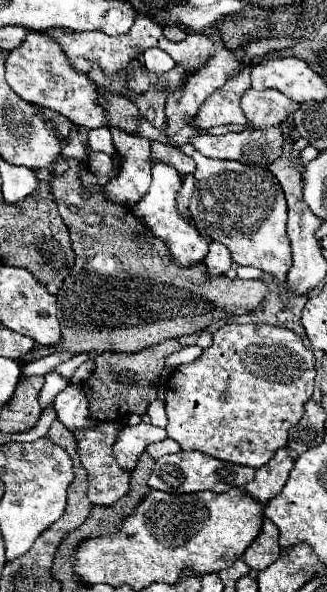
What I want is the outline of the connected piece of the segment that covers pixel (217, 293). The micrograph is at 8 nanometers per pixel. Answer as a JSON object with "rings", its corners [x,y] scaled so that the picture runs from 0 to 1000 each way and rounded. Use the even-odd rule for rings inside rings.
{"rings":[[[193,258],[168,269],[168,275],[150,275],[138,285],[101,285],[107,299],[125,306],[144,306],[156,316],[156,333],[180,353],[187,370],[199,373],[217,414],[229,424],[229,448],[211,461],[211,468],[193,475],[180,495],[174,495],[174,515],[180,515],[180,546],[193,556],[193,579],[187,586],[113,586],[76,603],[58,606],[58,613],[89,613],[113,603],[131,603],[162,593],[211,593],[211,596],[315,596],[315,593],[358,593],[358,596],[413,596],[443,586],[498,579],[505,573],[541,573],[554,566],[584,566],[633,556],[657,542],[676,542],[700,532],[761,532],[792,522],[804,522],[804,512],[817,505],[817,481],[786,475],[737,475],[737,471],[694,471],[688,465],[664,471],[633,468],[633,454],[621,444],[584,444],[578,451],[554,451],[529,441],[529,431],[517,427],[511,414],[480,404],[468,394],[450,397],[443,407],[419,407],[419,394],[431,394],[431,377],[401,360],[394,350],[346,343],[321,336],[309,313],[254,313],[248,306],[248,279],[266,282],[266,272],[242,272],[223,265],[199,265]],[[180,269],[205,269],[211,285],[187,296],[168,296],[168,279]],[[303,360],[315,373],[303,380],[272,380],[266,363]]]}

